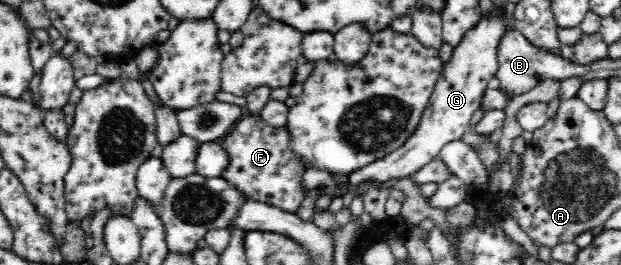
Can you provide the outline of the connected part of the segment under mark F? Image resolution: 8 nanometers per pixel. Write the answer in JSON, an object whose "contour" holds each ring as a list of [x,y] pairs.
{"contour":[[[248,116],[236,123],[220,143],[229,159],[222,177],[236,185],[249,199],[274,205],[291,213],[295,212],[304,199],[302,192],[304,170],[289,148],[285,127],[272,128],[260,116]]]}

